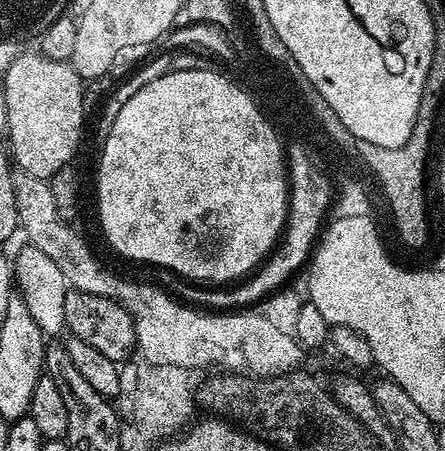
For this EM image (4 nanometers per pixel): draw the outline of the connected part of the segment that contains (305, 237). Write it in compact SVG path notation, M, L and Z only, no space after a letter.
M298 140L293 141L286 150L286 165L288 167L288 220L284 224L284 233L273 249L264 259L262 265L253 270L243 280L223 288L209 288L192 280L179 276L171 279L171 293L177 299L197 308L207 307L213 312L239 311L262 301L269 295L275 294L285 284L291 283L296 273L303 271L309 265L313 249L321 231L325 227L329 211L334 201L334 186L330 178L320 178L312 166L308 166L308 158L304 158L304 150L300 150Z

